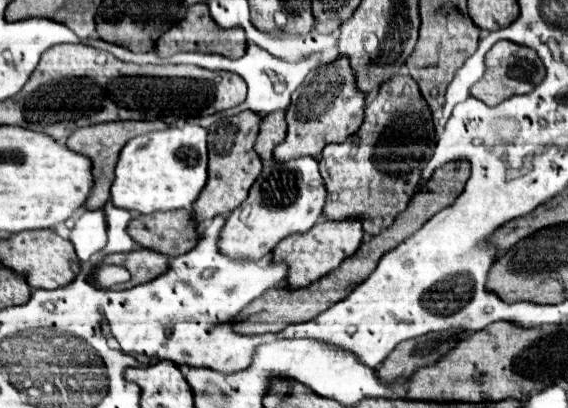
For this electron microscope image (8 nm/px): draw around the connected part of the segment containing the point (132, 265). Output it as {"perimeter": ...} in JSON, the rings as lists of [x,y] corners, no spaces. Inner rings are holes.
{"perimeter":[[[135,248],[135,250],[127,252],[127,258],[121,264],[131,272],[131,280],[121,286],[133,288],[137,284],[145,284],[145,282],[153,280],[163,270],[167,270],[167,262],[169,262],[167,256],[163,256],[159,252],[151,252],[147,248]]]}

